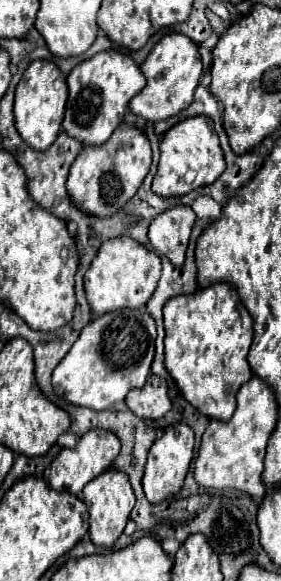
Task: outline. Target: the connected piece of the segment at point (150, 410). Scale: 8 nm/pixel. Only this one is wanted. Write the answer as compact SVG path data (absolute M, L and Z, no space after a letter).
M150 375L144 387L134 389L126 395L126 405L134 415L142 419L160 419L172 407L166 381L158 375Z

